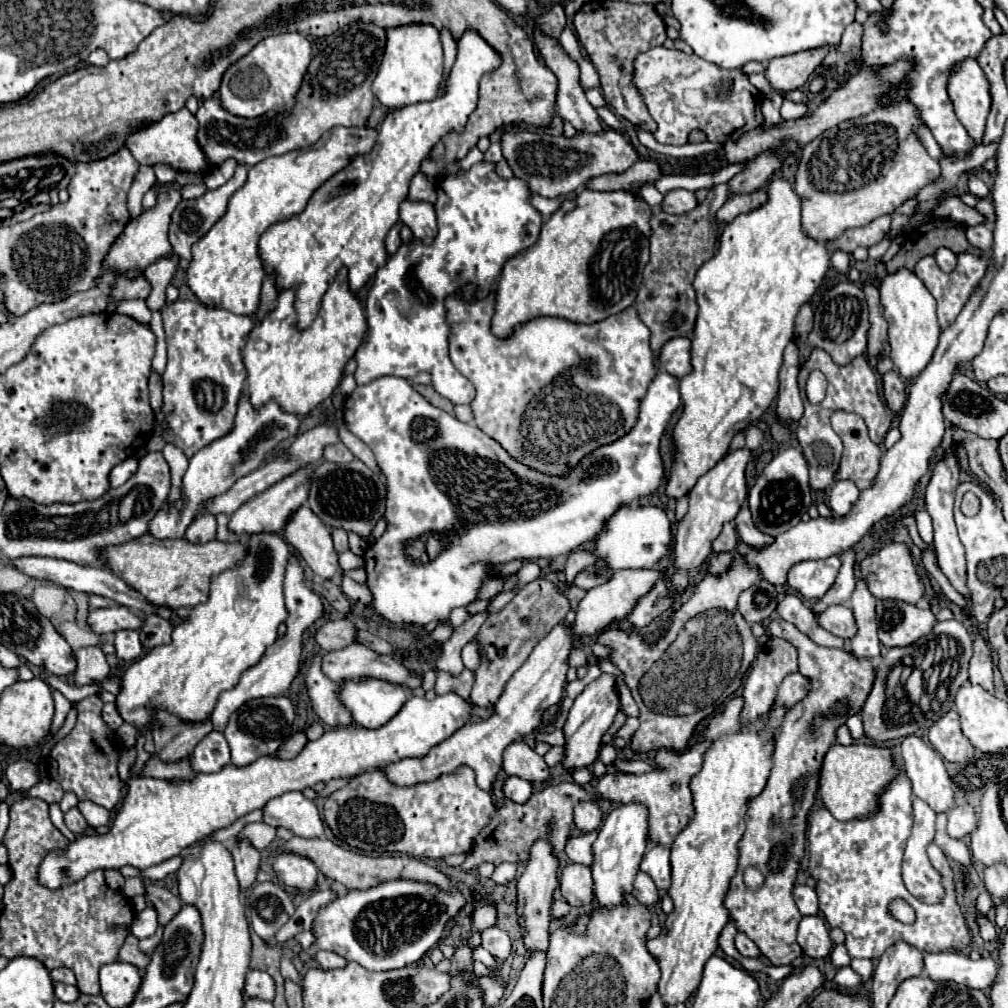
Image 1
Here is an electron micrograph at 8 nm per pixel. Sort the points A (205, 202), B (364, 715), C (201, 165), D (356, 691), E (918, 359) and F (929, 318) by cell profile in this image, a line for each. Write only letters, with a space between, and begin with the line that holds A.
A
B D
C
E F

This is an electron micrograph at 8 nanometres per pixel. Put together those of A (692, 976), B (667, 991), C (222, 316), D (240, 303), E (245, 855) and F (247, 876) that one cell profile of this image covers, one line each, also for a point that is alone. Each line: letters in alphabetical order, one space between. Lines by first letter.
A B
C
D
E F

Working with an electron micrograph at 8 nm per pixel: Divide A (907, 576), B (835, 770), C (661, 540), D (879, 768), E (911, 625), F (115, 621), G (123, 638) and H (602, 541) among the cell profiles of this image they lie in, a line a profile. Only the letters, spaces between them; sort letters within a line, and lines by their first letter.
A
B D
C H
E
F
G

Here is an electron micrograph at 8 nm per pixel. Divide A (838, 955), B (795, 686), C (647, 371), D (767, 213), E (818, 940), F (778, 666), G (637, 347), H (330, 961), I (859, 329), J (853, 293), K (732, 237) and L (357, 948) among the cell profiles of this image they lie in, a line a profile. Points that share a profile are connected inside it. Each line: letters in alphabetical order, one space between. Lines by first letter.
A
B
C G
D K
E
F
H
I J
L

